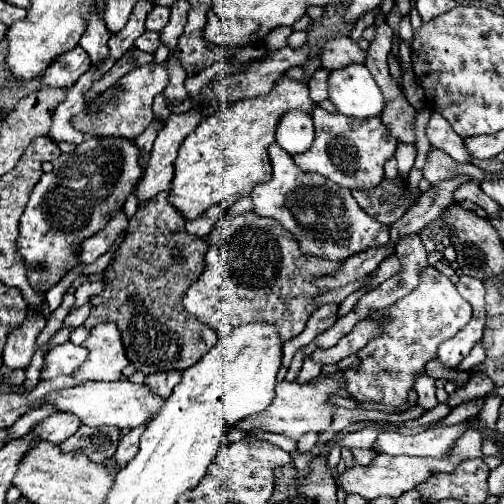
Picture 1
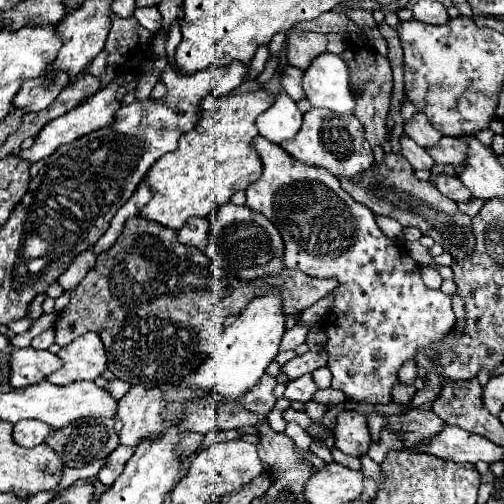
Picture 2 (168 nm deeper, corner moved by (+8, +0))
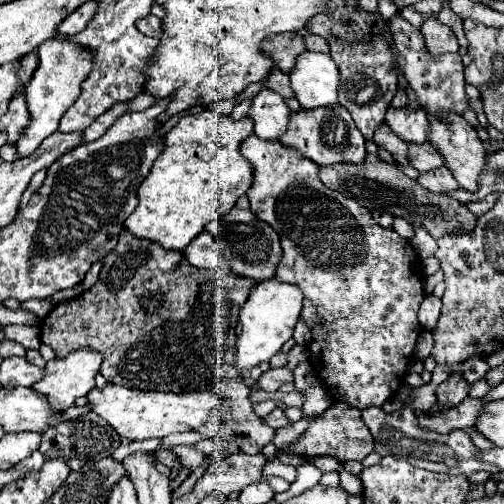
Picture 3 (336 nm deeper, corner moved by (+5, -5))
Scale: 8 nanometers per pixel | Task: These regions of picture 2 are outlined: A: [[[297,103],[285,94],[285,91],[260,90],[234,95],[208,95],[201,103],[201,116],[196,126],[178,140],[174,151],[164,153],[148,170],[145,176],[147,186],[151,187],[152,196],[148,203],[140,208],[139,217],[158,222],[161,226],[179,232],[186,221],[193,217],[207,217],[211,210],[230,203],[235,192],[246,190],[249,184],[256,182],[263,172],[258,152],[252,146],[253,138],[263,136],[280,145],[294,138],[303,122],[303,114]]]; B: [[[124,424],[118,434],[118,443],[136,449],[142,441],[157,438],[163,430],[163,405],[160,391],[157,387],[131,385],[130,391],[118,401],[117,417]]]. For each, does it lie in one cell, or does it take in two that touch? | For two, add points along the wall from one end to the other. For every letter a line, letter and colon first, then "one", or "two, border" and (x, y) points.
A: two, border (267, 91), (272, 101), (255, 120), (256, 129), (259, 134)
B: one

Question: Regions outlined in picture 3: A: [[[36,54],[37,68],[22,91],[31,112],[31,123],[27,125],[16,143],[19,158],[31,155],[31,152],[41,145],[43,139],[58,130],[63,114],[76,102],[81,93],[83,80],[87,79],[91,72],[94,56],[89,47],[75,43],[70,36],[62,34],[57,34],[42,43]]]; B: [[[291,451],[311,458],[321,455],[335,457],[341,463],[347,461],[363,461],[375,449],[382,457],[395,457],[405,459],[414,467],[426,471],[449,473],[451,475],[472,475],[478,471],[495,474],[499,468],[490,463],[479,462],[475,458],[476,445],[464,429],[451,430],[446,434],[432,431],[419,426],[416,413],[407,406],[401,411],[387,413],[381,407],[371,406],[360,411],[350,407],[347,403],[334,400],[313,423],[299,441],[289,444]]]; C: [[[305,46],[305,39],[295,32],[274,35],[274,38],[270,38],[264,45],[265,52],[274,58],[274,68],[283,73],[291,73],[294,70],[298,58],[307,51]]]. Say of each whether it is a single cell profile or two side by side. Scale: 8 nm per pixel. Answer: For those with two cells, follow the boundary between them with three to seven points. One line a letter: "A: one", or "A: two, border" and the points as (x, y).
A: one
B: two, border (362, 412), (362, 420), (373, 439), (374, 448)
C: one

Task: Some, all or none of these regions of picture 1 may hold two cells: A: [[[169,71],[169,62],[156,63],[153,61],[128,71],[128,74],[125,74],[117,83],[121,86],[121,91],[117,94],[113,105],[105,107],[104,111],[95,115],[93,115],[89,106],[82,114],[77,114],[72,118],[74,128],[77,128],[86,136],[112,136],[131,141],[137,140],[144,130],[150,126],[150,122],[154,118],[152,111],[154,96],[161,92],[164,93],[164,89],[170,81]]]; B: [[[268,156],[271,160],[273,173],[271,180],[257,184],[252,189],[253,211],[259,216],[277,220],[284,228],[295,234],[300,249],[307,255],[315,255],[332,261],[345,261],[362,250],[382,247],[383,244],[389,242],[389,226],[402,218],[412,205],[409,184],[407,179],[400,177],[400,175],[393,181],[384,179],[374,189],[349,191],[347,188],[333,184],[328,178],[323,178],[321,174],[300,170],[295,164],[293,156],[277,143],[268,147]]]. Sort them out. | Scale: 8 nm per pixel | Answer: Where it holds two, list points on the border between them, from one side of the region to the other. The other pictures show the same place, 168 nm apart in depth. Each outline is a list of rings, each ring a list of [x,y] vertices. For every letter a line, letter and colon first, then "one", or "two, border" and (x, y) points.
A: one
B: two, border (351, 191), (355, 201), (367, 213), (388, 226)

